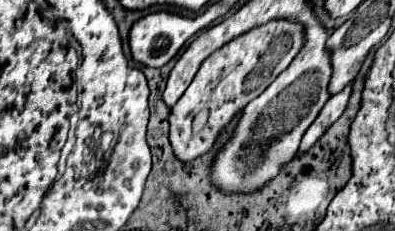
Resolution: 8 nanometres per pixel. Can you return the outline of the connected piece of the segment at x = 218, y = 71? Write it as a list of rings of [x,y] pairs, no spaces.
[[[278,19],[252,27],[216,49],[200,65],[194,81],[170,113],[170,143],[180,161],[192,161],[208,153],[226,123],[258,97],[300,53],[306,43],[304,27],[296,21]]]

